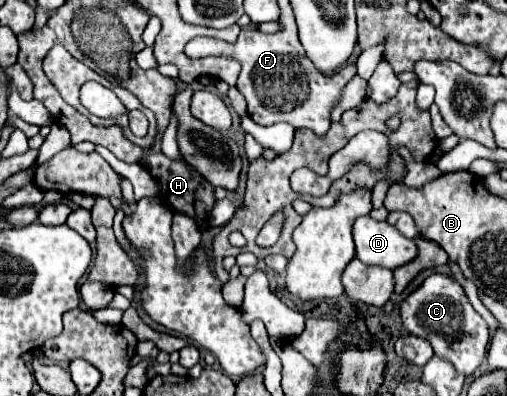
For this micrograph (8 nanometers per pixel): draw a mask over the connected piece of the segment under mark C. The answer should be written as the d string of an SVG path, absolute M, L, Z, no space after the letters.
M440 273L430 275L420 289L416 289L400 303L400 313L408 333L428 339L434 347L434 353L452 361L460 373L472 375L482 363L486 345L490 341L490 329L470 305L464 289L450 277L444 277Z

